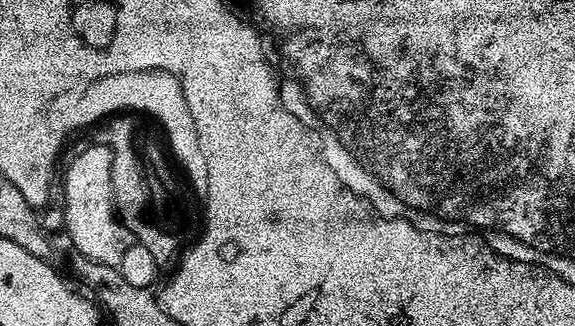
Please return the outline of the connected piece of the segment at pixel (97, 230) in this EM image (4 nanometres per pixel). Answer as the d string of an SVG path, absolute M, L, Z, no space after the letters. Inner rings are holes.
M98 142L81 151L69 164L65 174L65 226L76 253L87 259L118 267L134 245L135 239L115 212L112 200L111 160L112 150L106 143Z

